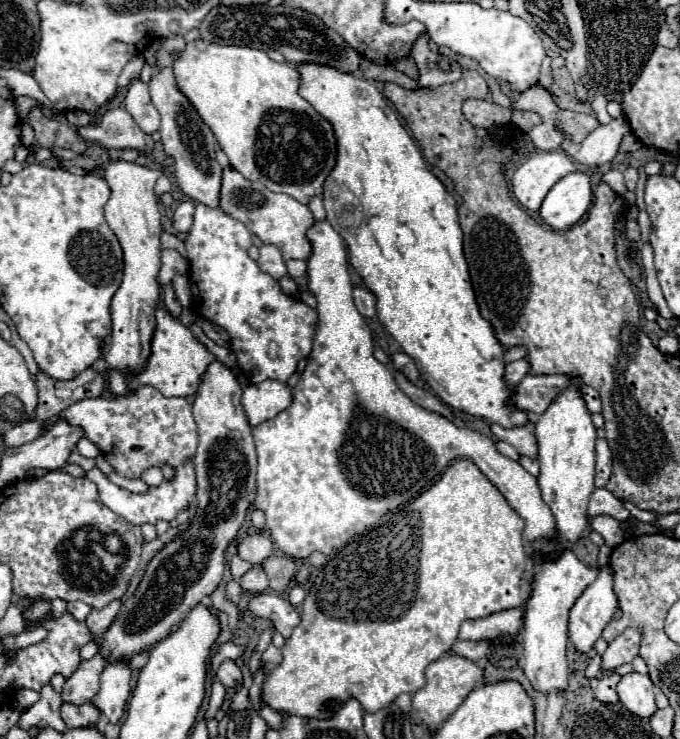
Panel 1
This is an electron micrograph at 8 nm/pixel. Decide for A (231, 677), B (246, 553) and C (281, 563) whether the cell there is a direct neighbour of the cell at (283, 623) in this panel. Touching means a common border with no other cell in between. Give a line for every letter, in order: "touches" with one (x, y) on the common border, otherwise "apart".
A: apart
B: apart
C: touches (276, 593)

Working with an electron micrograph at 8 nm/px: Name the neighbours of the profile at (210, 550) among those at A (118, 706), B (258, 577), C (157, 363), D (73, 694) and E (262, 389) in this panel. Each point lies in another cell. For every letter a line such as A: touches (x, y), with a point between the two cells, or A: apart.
A: touches (118, 662)
B: apart
C: touches (202, 376)
D: touches (102, 656)
E: touches (244, 408)

